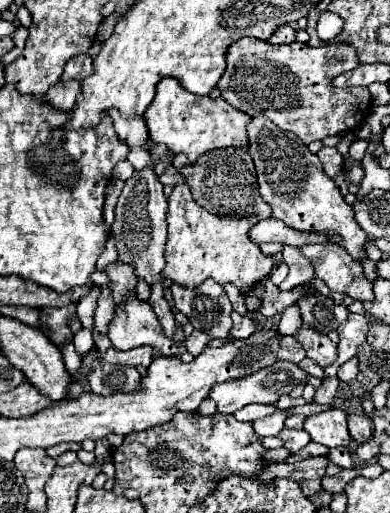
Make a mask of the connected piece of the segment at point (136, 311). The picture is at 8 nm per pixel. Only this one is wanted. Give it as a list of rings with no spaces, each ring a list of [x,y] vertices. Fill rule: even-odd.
[[[127,297],[123,307],[115,311],[113,321],[109,323],[109,339],[119,351],[151,345],[161,355],[178,355],[178,346],[172,339],[163,337],[161,325],[149,303],[143,303],[137,297]]]

